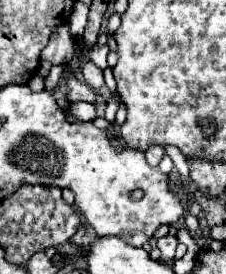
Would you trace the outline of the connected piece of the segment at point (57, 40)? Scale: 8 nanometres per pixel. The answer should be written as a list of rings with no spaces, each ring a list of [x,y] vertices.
[[[69,22],[55,28],[55,32],[49,38],[49,44],[45,46],[41,60],[51,62],[53,66],[71,66],[77,54],[77,40],[69,32]]]

